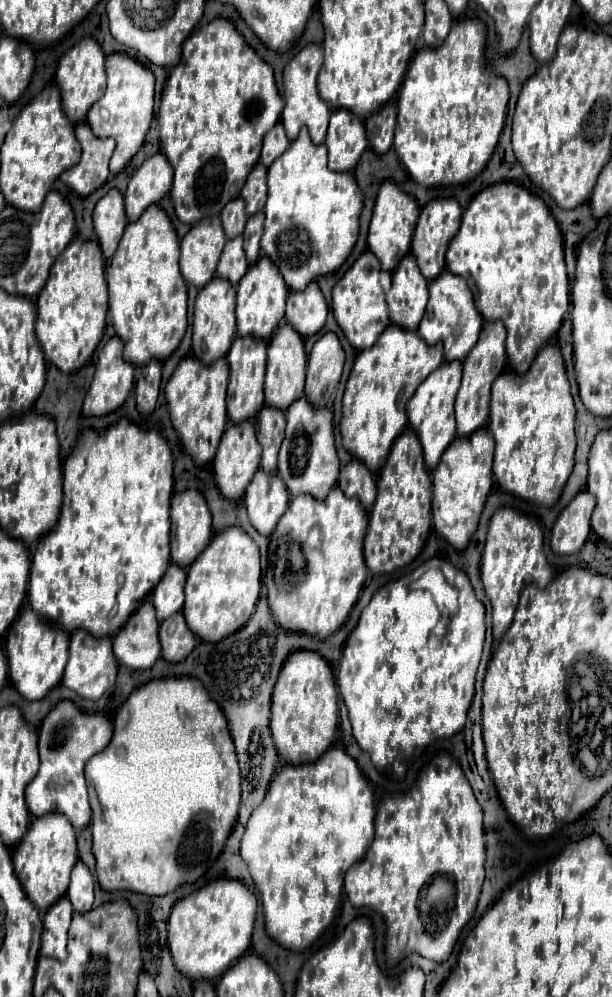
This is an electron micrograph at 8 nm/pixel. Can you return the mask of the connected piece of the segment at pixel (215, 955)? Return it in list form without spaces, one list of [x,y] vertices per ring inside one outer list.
[[[237,878],[211,880],[209,884],[191,892],[189,896],[177,900],[167,922],[167,942],[175,966],[193,980],[201,980],[201,978],[217,980],[229,966],[233,966],[233,962],[237,962],[237,958],[241,958],[247,952],[251,944],[255,912],[257,912],[257,900],[253,892],[249,892],[247,886]]]

